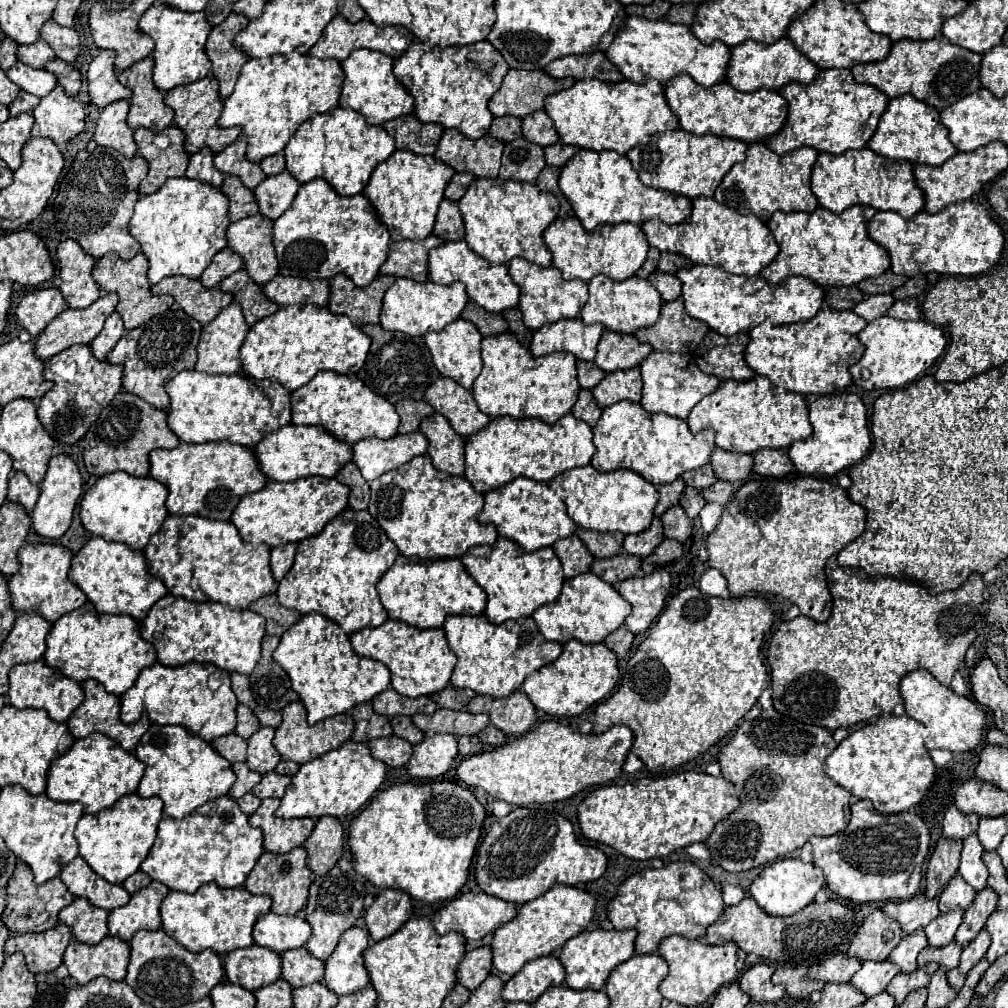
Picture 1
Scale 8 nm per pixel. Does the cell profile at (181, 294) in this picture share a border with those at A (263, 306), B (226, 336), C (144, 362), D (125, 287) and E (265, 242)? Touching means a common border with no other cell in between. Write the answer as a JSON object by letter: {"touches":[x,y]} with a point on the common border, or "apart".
{"A":{"touches":[227,292]},"B":{"touches":[219,313]},"C":{"touches":[187,315]},"D":{"touches":[163,293]},"E":"apart"}

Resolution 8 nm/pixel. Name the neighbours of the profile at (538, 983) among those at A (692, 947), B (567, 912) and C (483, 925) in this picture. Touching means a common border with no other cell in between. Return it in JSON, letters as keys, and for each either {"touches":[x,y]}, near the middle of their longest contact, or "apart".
{"A":"apart","B":{"touches":[533,960]},"C":"apart"}

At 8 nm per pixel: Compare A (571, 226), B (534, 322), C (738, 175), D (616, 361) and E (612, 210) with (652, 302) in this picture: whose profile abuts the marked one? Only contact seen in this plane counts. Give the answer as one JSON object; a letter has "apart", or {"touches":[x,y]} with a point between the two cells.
{"A":{"touches":[611,278]},"B":{"touches":[587,300]},"C":"apart","D":{"touches":[619,332]},"E":"apart"}

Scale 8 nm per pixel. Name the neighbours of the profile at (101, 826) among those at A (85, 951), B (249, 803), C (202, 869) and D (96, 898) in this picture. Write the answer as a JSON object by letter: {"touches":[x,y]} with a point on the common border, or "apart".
{"A":"apart","B":"apart","C":{"touches":[152,844]},"D":{"touches":[96,872]}}

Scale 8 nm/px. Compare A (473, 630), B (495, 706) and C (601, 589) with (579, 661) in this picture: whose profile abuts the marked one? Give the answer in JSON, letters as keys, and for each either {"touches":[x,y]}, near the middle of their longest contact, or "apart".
{"A":{"touches":[543,665]},"B":{"touches":[530,699]},"C":{"touches":[583,642]}}

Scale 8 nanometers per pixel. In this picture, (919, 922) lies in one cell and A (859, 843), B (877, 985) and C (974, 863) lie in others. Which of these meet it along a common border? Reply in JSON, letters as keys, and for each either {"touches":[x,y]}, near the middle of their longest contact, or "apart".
{"A":{"touches":[904,899]},"B":"apart","C":"apart"}

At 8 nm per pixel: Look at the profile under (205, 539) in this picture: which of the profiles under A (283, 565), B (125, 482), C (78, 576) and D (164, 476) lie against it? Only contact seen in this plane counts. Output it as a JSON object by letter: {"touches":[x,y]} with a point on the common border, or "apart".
{"A":{"touches":[271,567]},"B":{"touches":[155,533]},"C":{"touches":[154,574]},"D":{"touches":[199,516]}}

